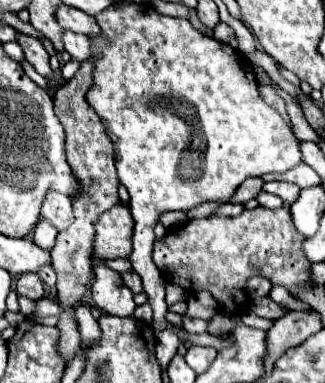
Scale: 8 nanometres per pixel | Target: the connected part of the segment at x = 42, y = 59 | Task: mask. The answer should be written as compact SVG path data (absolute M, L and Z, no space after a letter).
M17 32L17 44L23 48L25 58L35 66L35 70L41 76L45 76L45 78L51 78L53 72L49 68L49 54L43 48L43 42L39 38L33 38L33 36L27 36L27 34Z

